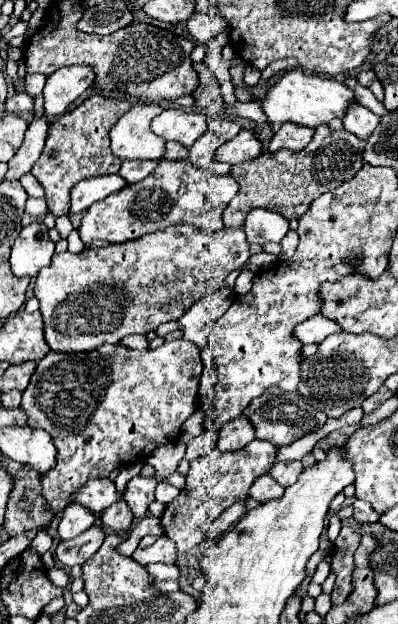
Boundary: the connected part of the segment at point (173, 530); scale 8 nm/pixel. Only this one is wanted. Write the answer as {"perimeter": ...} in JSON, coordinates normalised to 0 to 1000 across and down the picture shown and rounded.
{"perimeter":[[[638,705],[618,718],[593,724],[553,724],[548,718],[518,731],[503,731],[477,740],[477,756],[467,763],[467,779],[452,792],[417,811],[407,824],[407,846],[412,856],[442,872],[447,885],[472,888],[503,872],[518,869],[518,856],[533,837],[583,808],[598,801],[623,798],[623,785],[643,763],[678,753],[688,744],[693,715],[663,705]]]}

